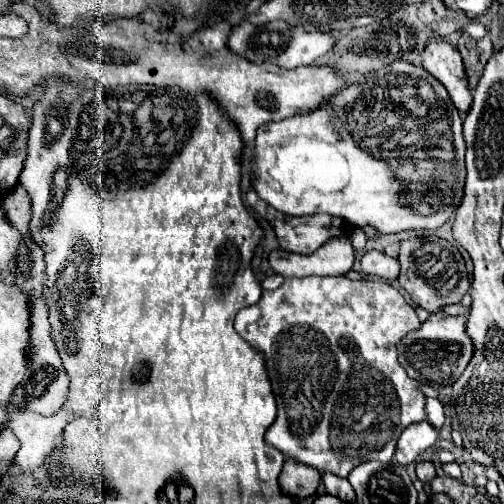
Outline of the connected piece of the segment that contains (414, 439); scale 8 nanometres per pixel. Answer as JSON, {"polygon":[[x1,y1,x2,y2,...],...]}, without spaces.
{"polygon":[[428,421,410,425,400,435,394,459,400,465,410,465,410,463,414,463,420,457,420,453,430,449,436,443,436,439,438,439,438,431]]}

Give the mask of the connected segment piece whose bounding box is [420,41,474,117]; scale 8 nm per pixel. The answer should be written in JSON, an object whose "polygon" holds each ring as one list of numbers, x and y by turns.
{"polygon":[[430,41,428,47,422,51,420,59,422,59,422,67,448,89,452,103,464,117,470,111,474,97,470,93,470,85,466,79,460,53,450,43]]}

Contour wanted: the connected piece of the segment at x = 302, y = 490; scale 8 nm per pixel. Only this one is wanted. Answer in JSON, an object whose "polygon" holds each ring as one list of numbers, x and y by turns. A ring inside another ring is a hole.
{"polygon":[[286,457,284,469,280,473,280,487,294,499,306,499,316,491,320,477,322,473,318,469,308,469,308,465,300,465,300,461]]}

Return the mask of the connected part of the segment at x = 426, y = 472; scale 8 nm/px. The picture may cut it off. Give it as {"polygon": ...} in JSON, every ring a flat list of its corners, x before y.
{"polygon":[[420,461,416,465,416,473,418,473,418,479,426,483,426,481,430,481,430,479,436,477,436,465,432,461]]}

